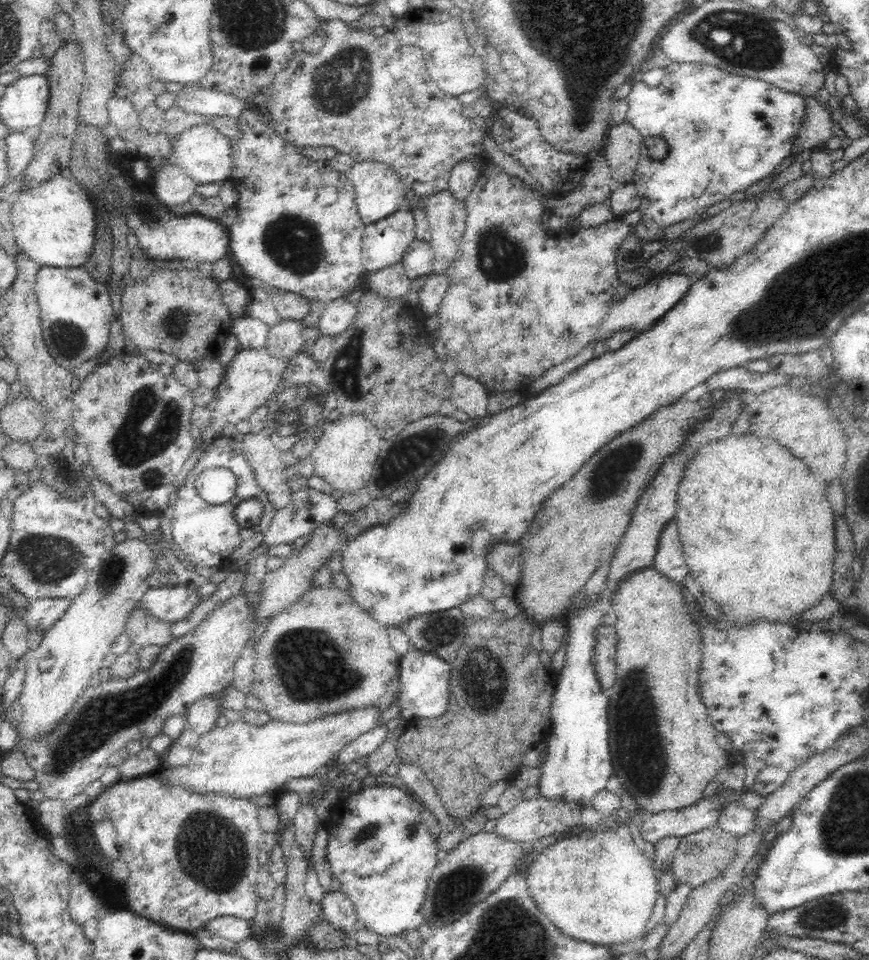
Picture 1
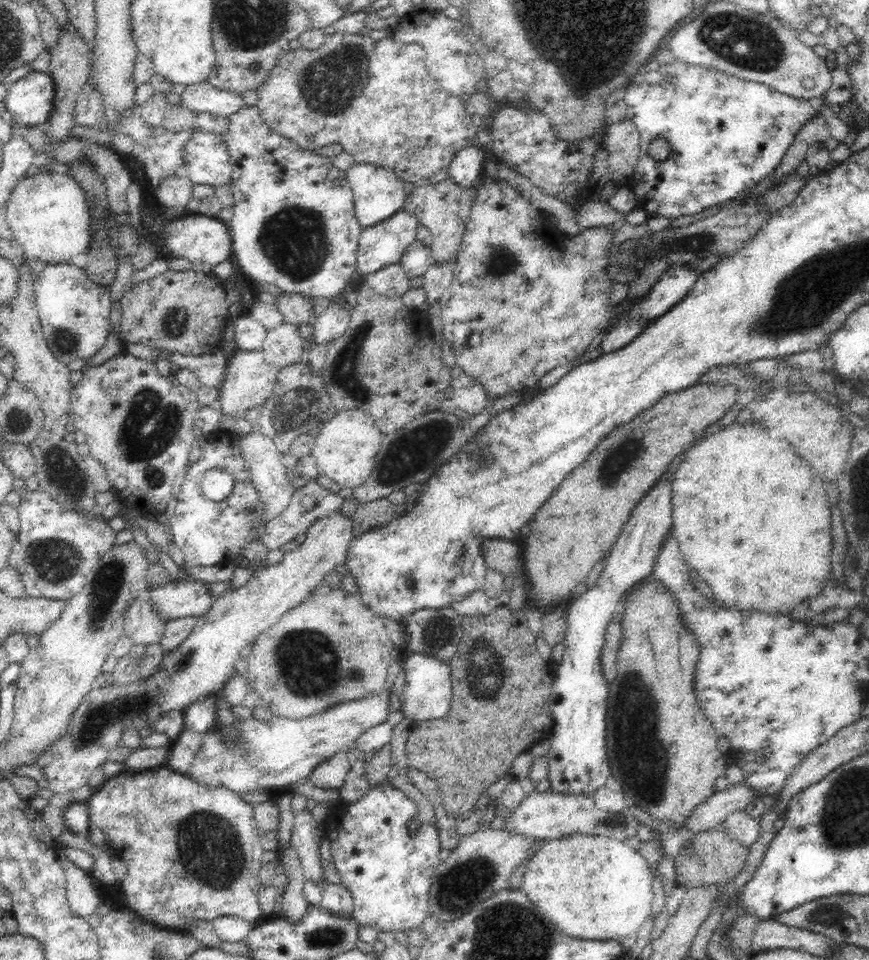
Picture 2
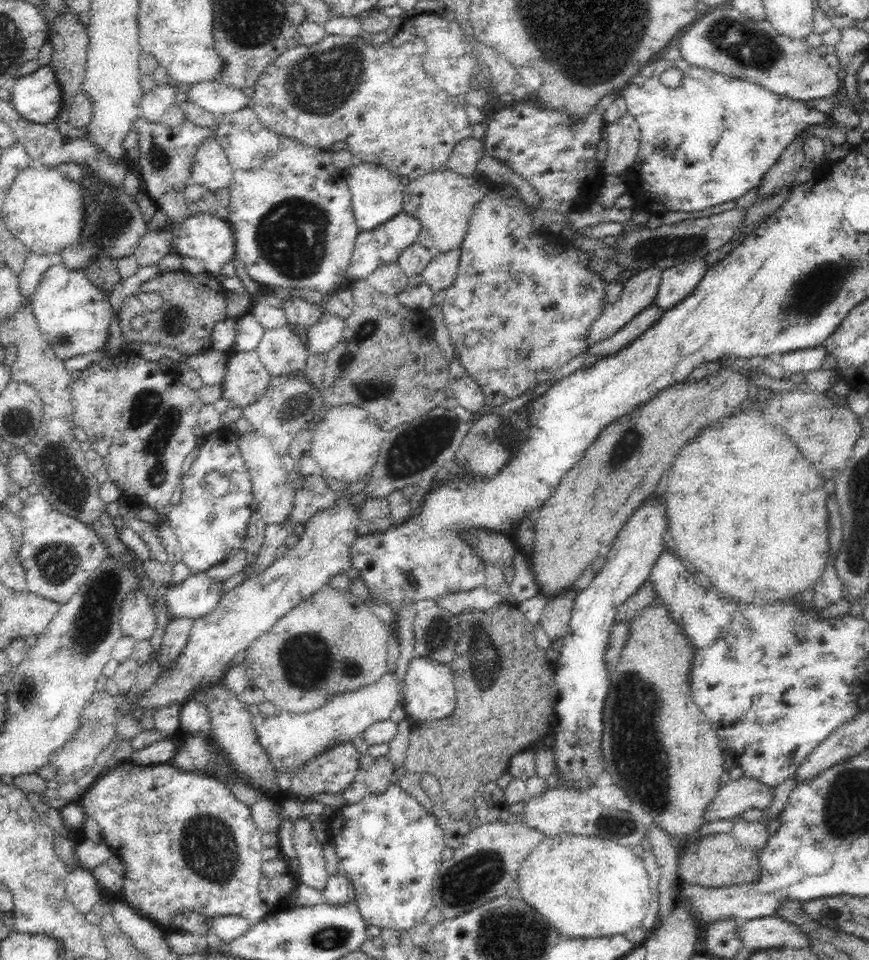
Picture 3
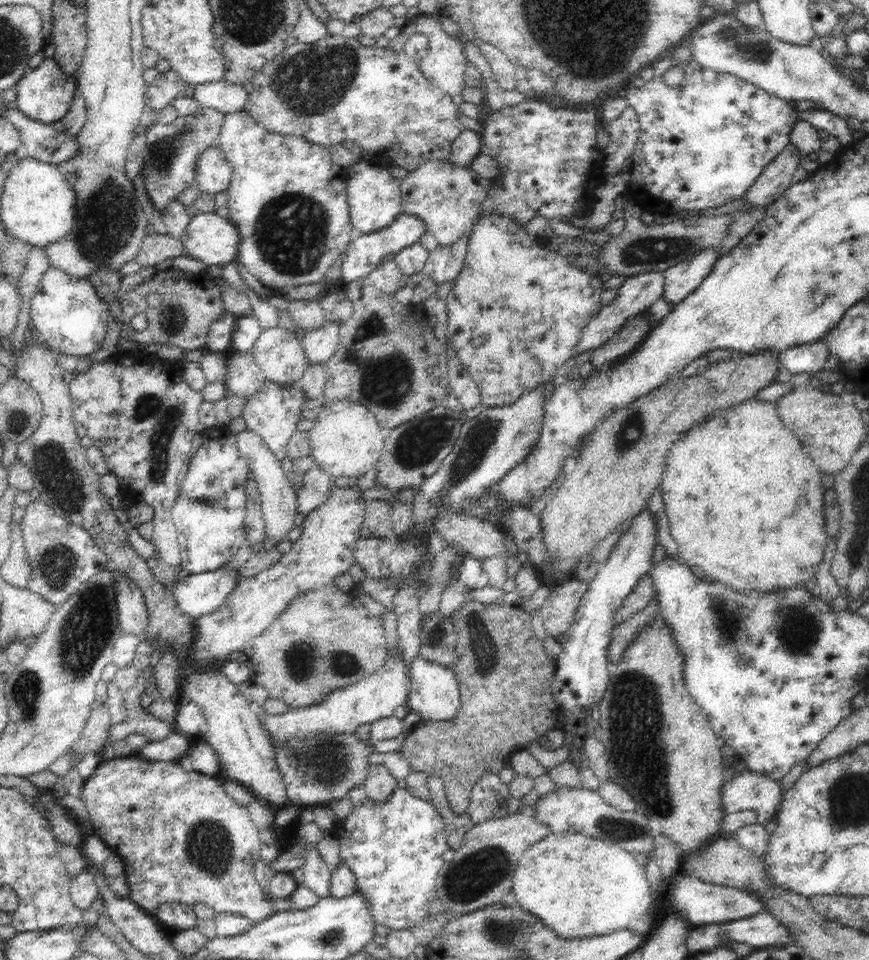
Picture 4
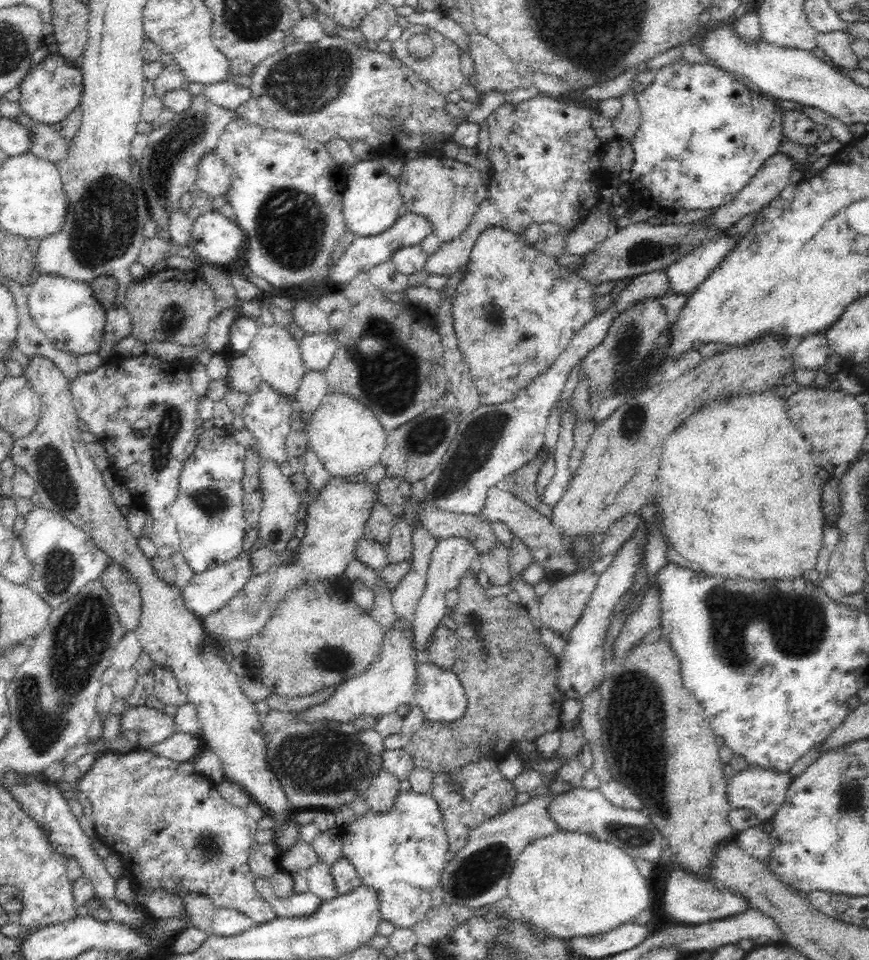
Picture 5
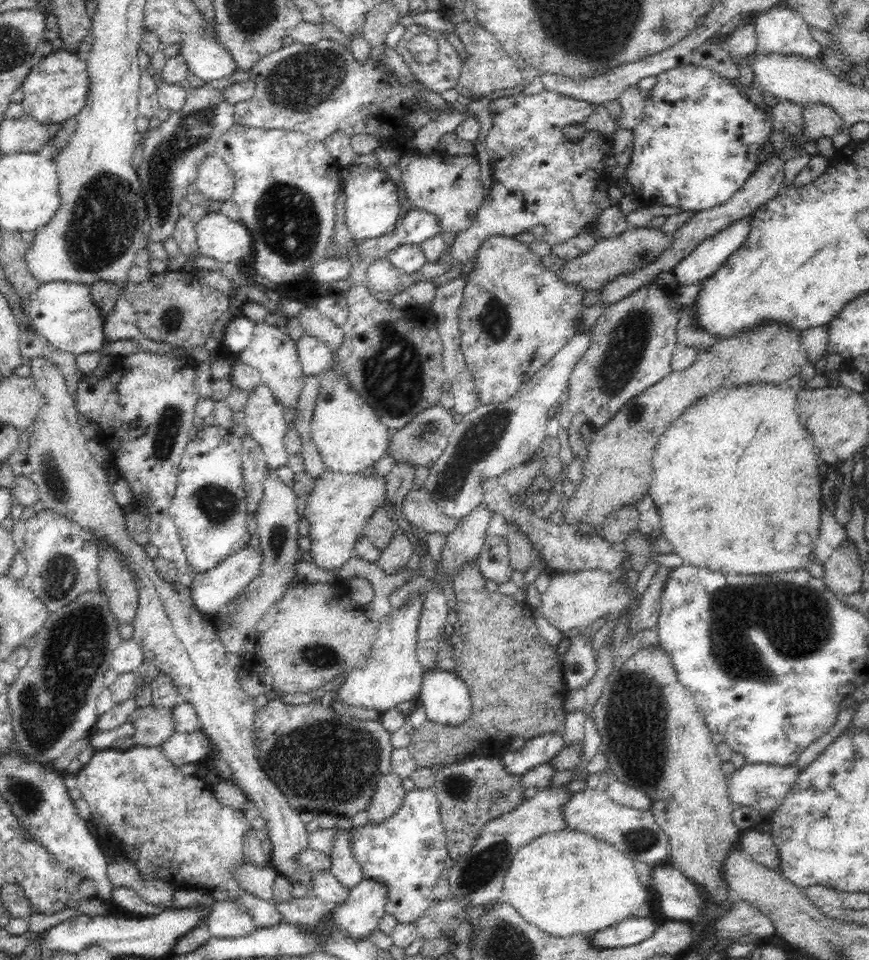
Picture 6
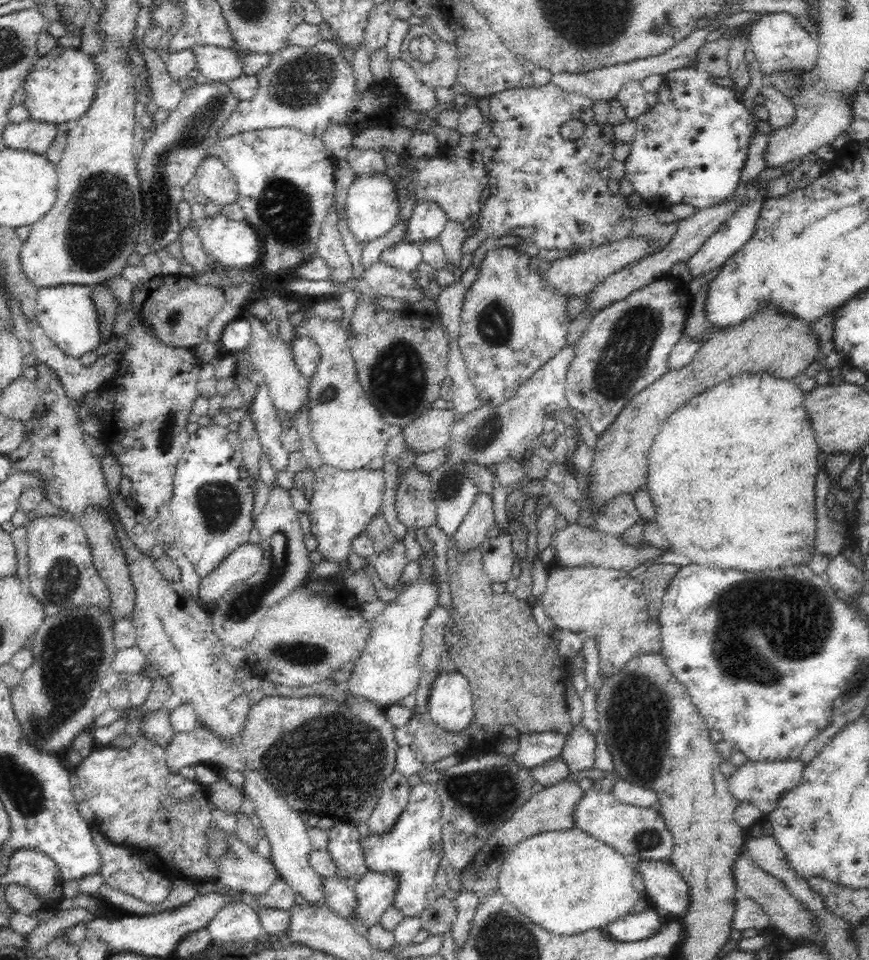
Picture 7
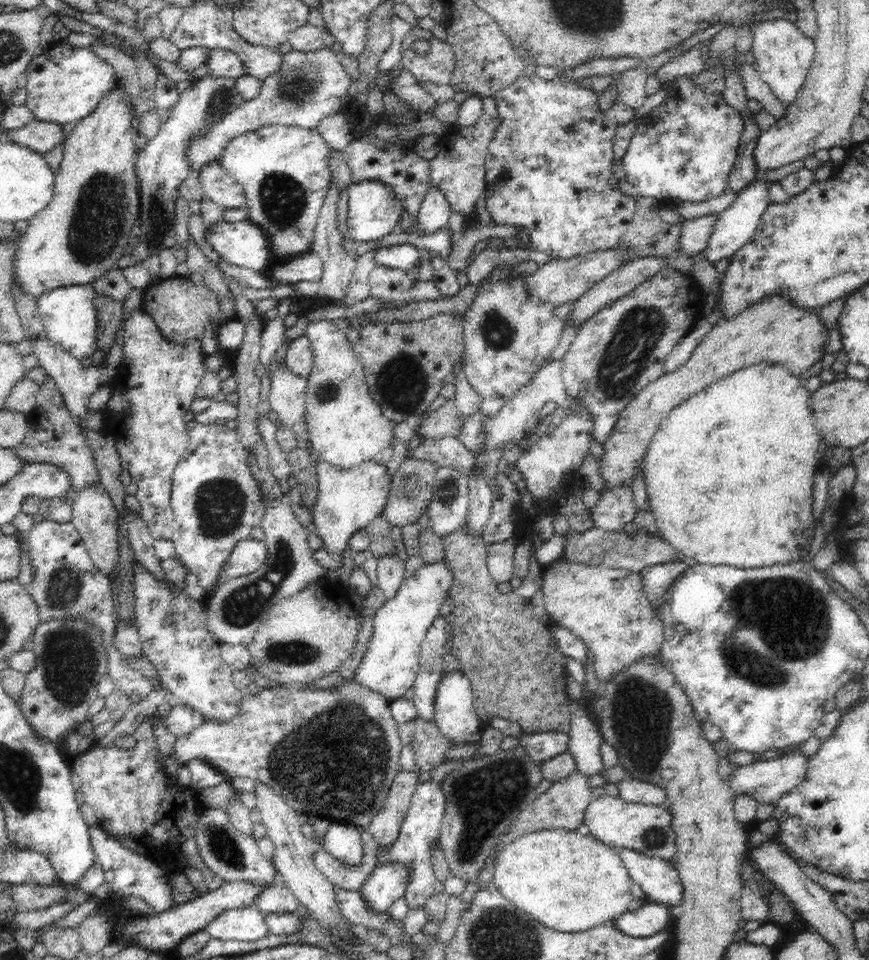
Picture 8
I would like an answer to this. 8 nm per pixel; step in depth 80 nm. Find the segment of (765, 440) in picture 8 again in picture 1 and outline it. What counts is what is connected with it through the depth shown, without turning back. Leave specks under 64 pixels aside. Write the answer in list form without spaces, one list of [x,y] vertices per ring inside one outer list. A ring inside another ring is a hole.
[[[733,432],[726,434],[724,438],[702,446],[692,454],[692,458],[686,462],[682,472],[682,480],[678,484],[678,504],[674,521],[678,525],[678,536],[682,541],[683,555],[687,570],[692,574],[692,578],[702,589],[703,596],[710,597],[718,606],[720,612],[726,614],[728,618],[736,620],[738,627],[748,625],[752,620],[768,620],[768,622],[797,622],[800,614],[806,613],[816,602],[820,602],[824,595],[831,592],[834,581],[833,563],[836,555],[836,537],[834,534],[835,514],[830,508],[831,504],[826,496],[826,484],[810,476],[810,468],[806,466],[802,459],[794,458],[790,450],[776,442],[756,442],[752,434],[744,434],[738,438]]]

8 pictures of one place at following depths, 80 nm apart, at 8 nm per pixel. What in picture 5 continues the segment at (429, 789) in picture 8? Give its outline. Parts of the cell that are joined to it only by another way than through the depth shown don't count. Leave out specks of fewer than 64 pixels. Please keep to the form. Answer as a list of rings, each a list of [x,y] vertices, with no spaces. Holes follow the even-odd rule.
[[[412,790],[399,792],[396,800],[394,801],[394,806],[385,813],[376,813],[370,809],[368,809],[362,816],[357,816],[347,826],[341,827],[339,829],[342,836],[342,850],[341,856],[347,858],[352,865],[355,866],[355,869],[358,871],[361,885],[365,886],[366,888],[373,888],[377,890],[378,893],[378,900],[379,900],[379,909],[380,909],[380,918],[381,920],[385,920],[386,922],[390,922],[393,924],[395,928],[413,928],[416,922],[422,920],[425,914],[431,908],[430,898],[432,896],[432,889],[439,883],[441,879],[442,871],[446,864],[446,852],[449,851],[449,842],[448,836],[445,832],[445,826],[443,825],[443,814],[440,812],[438,803],[431,797],[431,793],[429,794],[418,794]]]

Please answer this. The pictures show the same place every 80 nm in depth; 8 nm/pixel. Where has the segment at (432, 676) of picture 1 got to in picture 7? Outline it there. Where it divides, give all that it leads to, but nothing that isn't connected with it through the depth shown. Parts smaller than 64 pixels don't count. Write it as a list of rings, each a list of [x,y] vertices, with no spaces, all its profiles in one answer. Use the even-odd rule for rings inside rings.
[[[442,670],[430,688],[426,717],[448,732],[459,733],[474,718],[473,704],[468,679],[458,670]]]

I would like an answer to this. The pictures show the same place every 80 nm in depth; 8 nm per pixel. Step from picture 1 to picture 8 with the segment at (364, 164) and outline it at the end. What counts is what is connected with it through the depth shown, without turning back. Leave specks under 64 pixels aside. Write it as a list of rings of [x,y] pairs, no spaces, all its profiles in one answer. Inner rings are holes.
[[[378,180],[351,182],[347,193],[347,228],[349,236],[356,242],[380,240],[390,234],[394,230],[394,226],[400,222],[404,207],[386,183]]]

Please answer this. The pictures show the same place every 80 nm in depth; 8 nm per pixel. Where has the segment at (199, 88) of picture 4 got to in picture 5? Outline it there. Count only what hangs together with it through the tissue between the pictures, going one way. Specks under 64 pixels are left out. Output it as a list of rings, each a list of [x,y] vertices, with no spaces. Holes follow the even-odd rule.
[[[228,81],[206,84],[201,93],[208,101],[222,109],[236,111],[251,98],[251,88],[244,88]]]

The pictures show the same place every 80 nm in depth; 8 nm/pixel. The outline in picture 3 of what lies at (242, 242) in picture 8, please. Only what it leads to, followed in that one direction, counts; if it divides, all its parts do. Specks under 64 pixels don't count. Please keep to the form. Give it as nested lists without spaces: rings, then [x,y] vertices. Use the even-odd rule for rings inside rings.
[[[196,213],[191,215],[173,229],[167,229],[173,234],[173,249],[181,257],[203,260],[206,272],[220,276],[222,265],[233,260],[235,256],[235,234],[233,228],[216,215]]]

